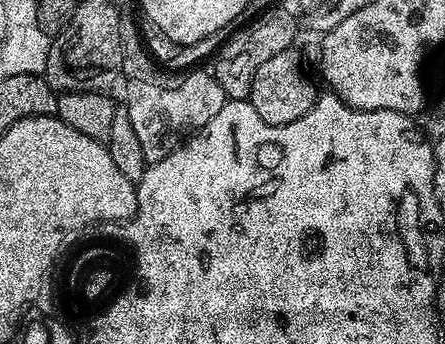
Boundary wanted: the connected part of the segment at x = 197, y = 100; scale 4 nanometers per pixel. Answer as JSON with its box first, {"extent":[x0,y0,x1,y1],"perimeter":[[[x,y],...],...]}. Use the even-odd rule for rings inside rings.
{"extent":[125,70,228,165],"perimeter":[[[191,70],[183,76],[181,86],[152,86],[146,82],[132,80],[126,86],[125,103],[129,110],[129,119],[133,122],[134,133],[141,142],[142,154],[148,165],[161,162],[179,147],[188,136],[194,136],[200,128],[216,116],[228,102],[221,82],[210,72]]]}

